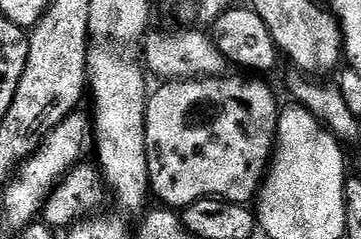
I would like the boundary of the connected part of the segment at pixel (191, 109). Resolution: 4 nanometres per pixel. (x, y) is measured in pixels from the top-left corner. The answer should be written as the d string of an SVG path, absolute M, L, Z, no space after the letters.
M197 77L184 80L169 80L157 91L148 95L145 104L145 155L147 156L147 168L149 169L149 184L152 193L157 194L158 203L169 208L184 208L199 201L200 198L220 198L227 202L249 204L258 197L259 187L267 173L267 167L271 161L271 151L277 140L277 115L279 105L273 90L265 82L256 82L253 78L229 78Z

